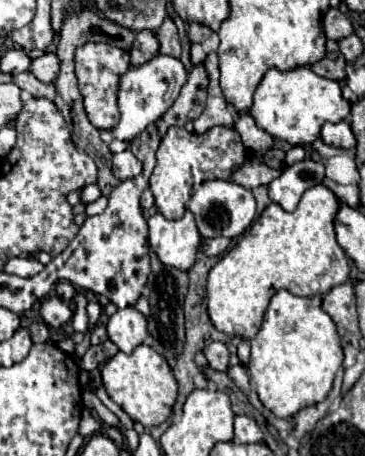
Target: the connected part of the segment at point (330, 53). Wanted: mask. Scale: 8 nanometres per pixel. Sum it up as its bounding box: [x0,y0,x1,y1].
[311,39,347,81]

